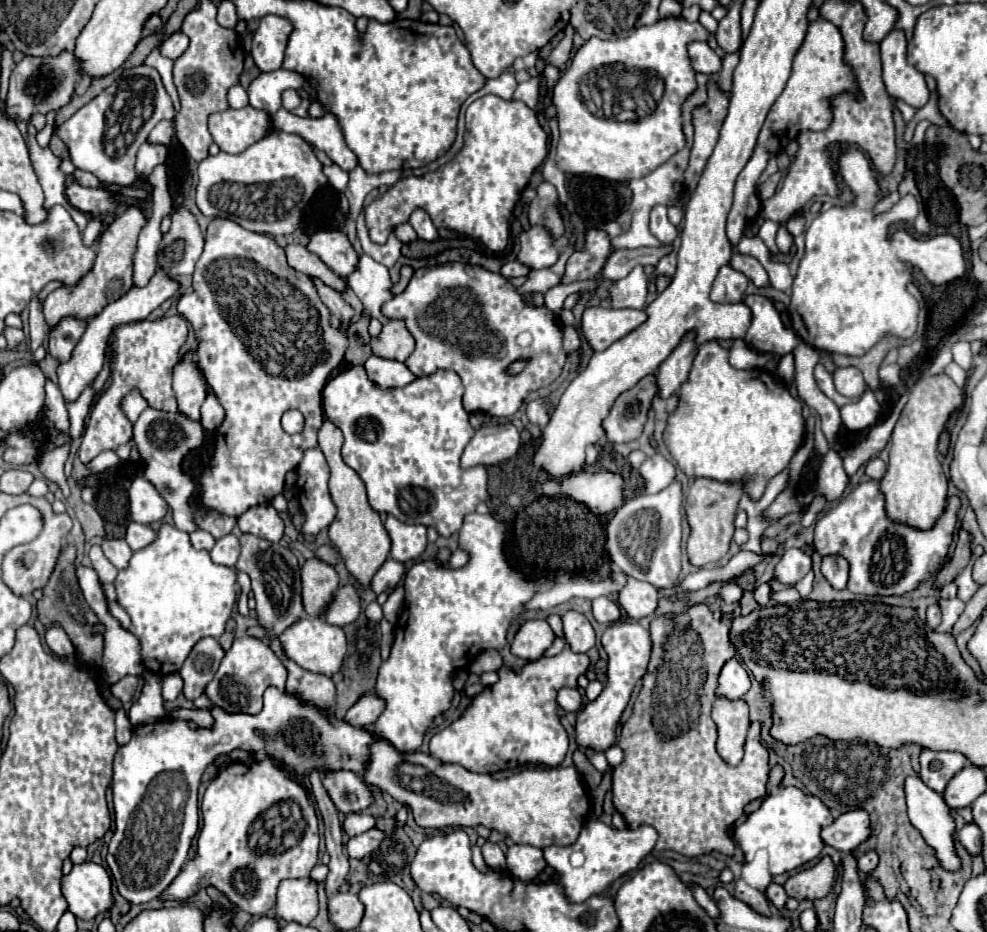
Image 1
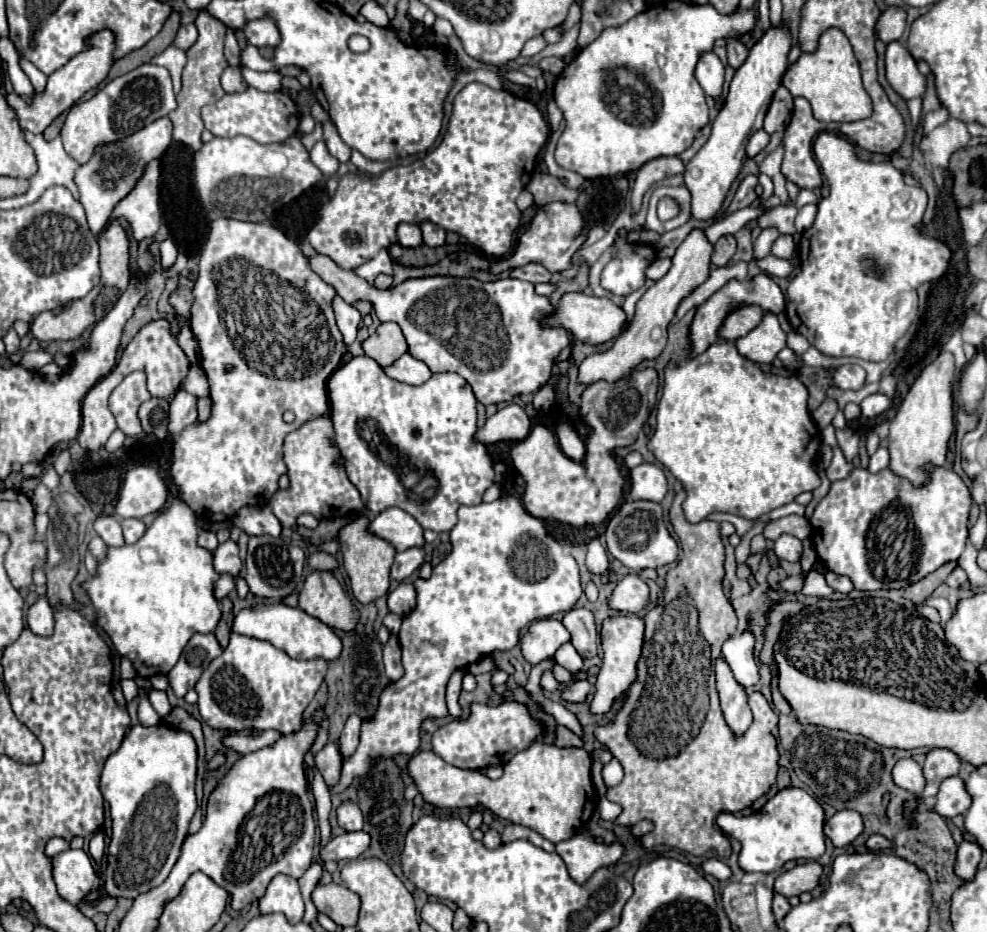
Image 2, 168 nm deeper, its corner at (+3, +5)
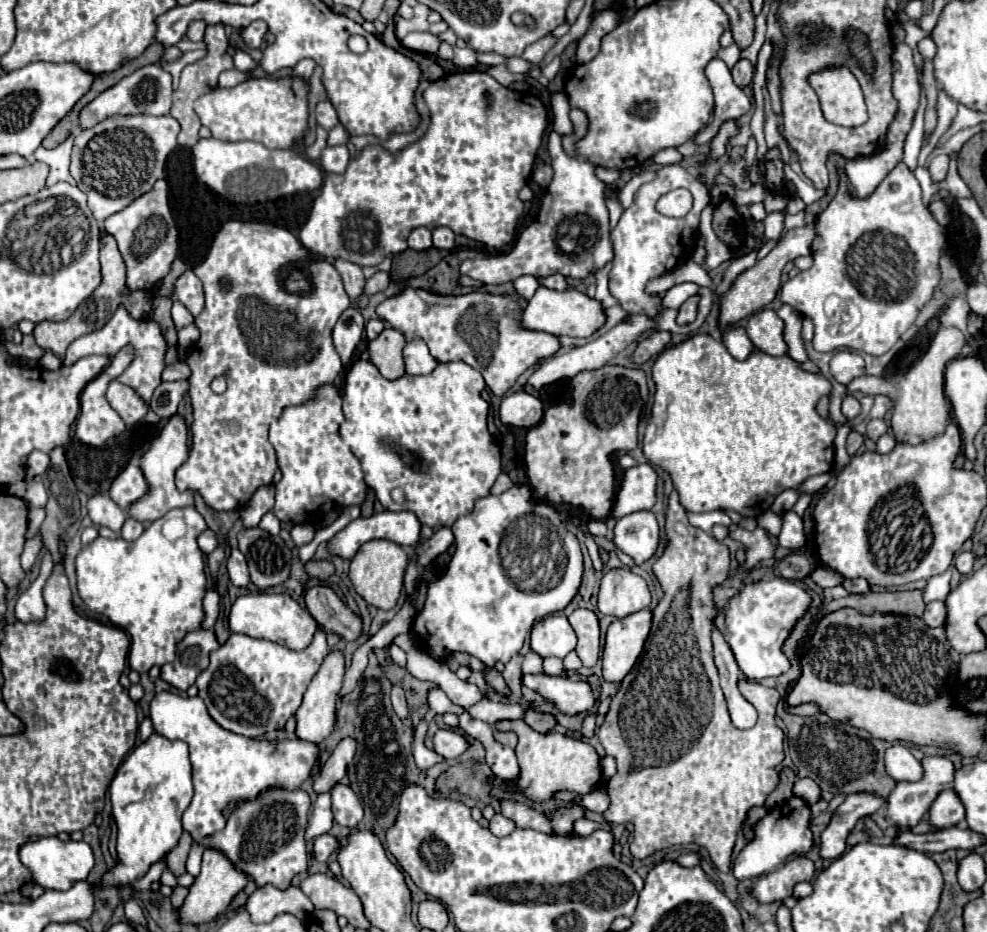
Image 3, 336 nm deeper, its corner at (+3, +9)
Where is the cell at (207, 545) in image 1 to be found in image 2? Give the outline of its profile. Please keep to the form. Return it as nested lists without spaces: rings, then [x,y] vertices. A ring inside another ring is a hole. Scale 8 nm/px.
[[[200,531],[198,533],[198,545],[200,547],[206,547],[208,551],[214,551],[218,547],[218,539],[212,531]]]

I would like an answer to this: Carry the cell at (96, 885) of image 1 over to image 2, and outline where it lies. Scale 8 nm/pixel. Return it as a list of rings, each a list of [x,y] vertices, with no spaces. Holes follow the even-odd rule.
[[[68,849],[54,857],[54,881],[62,899],[78,905],[92,893],[98,883],[98,875],[90,857],[82,849]]]

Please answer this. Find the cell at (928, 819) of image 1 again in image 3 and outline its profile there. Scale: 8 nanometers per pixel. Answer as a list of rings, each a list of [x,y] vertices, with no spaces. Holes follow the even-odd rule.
[[[894,745],[884,753],[886,773],[894,781],[920,781],[922,779],[922,765],[920,761],[910,753],[908,747]]]

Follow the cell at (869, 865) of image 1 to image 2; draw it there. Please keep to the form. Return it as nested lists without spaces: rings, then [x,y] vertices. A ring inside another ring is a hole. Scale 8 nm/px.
[[[872,835],[872,837],[868,837],[868,841],[866,841],[866,847],[868,847],[868,851],[882,851],[882,849],[888,849],[892,843],[886,839],[886,837],[882,837],[882,835]]]

